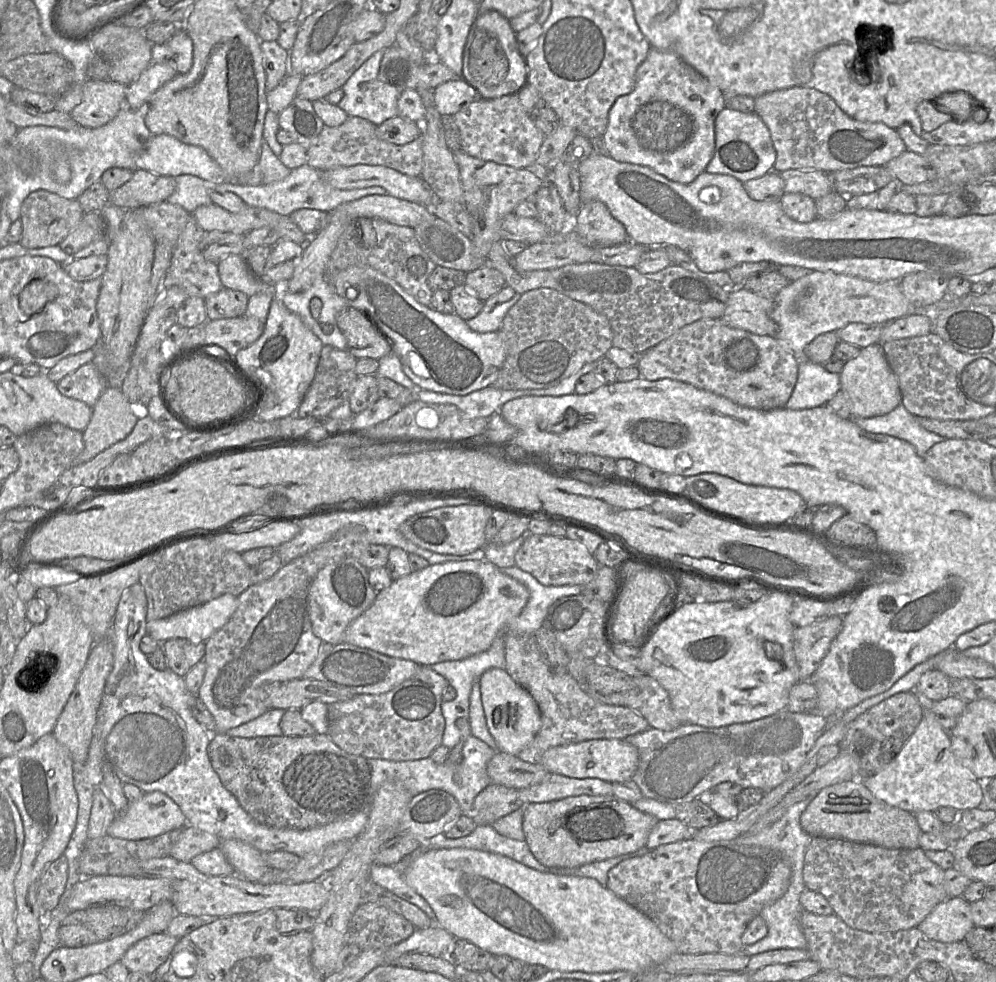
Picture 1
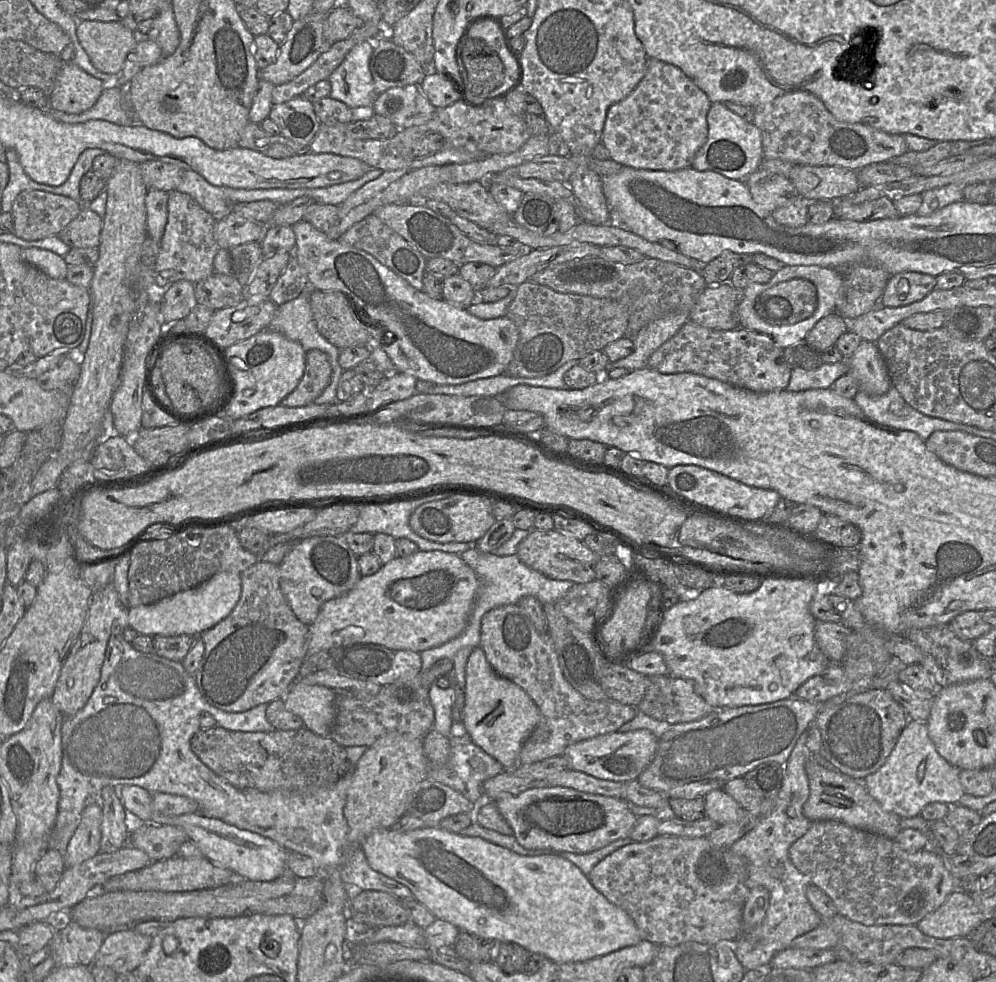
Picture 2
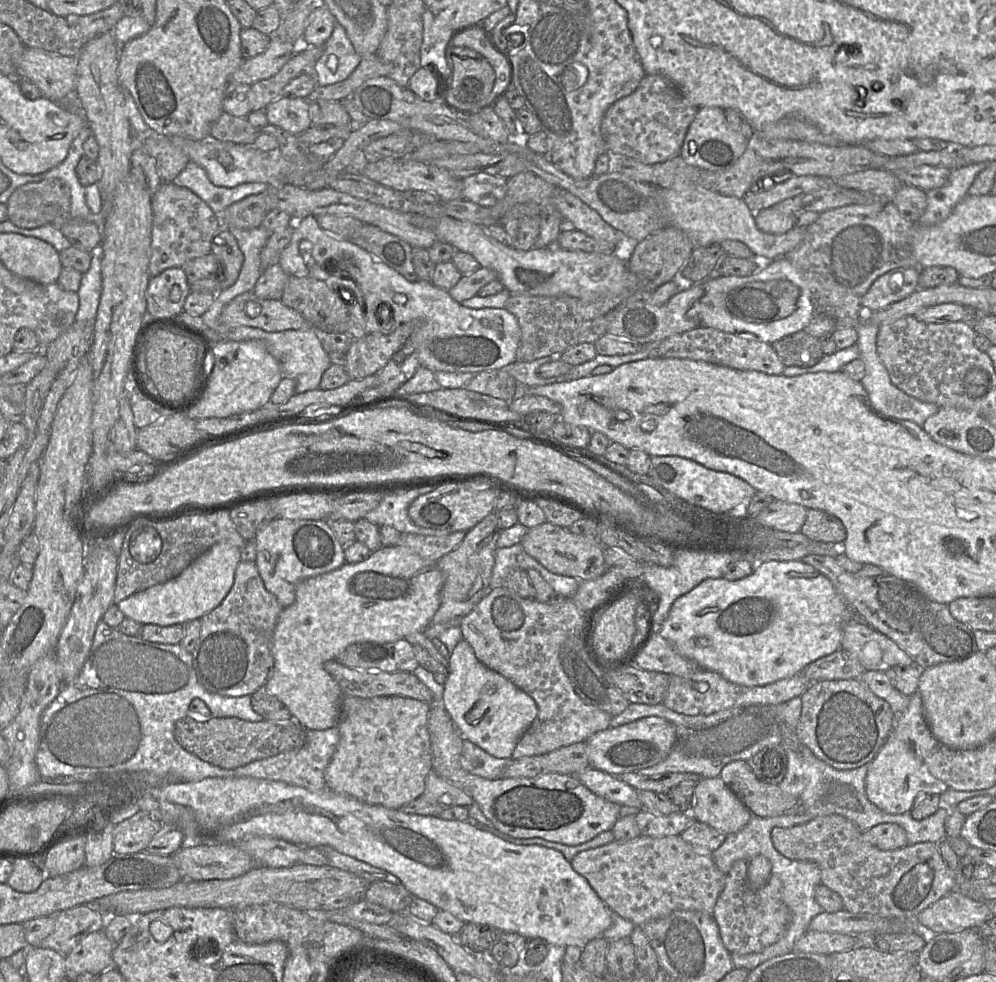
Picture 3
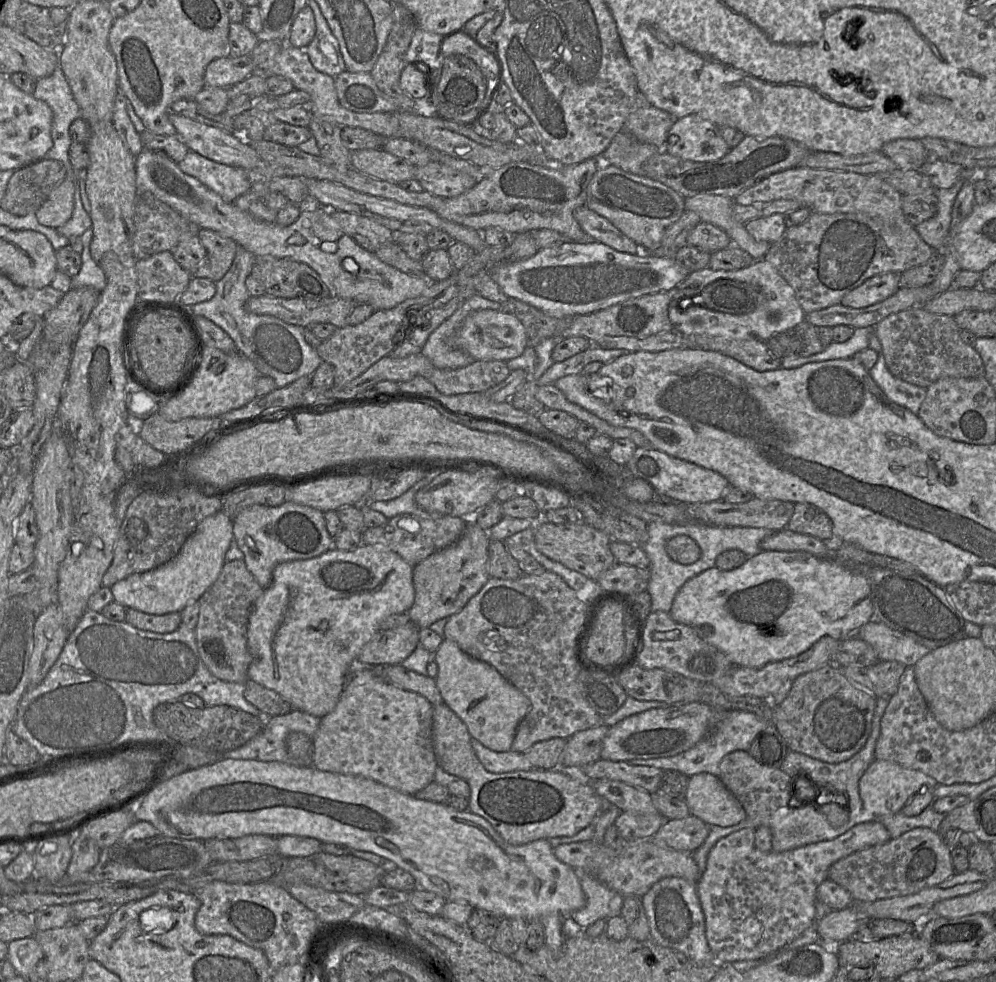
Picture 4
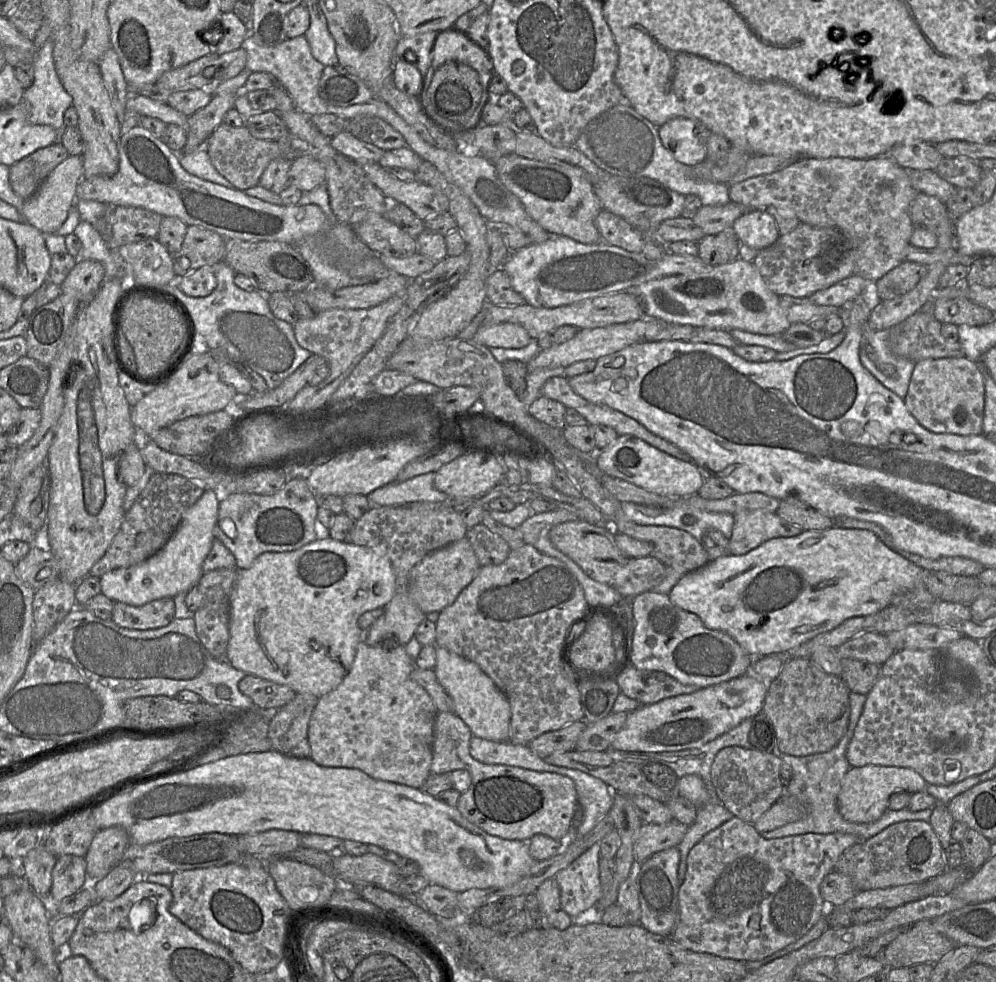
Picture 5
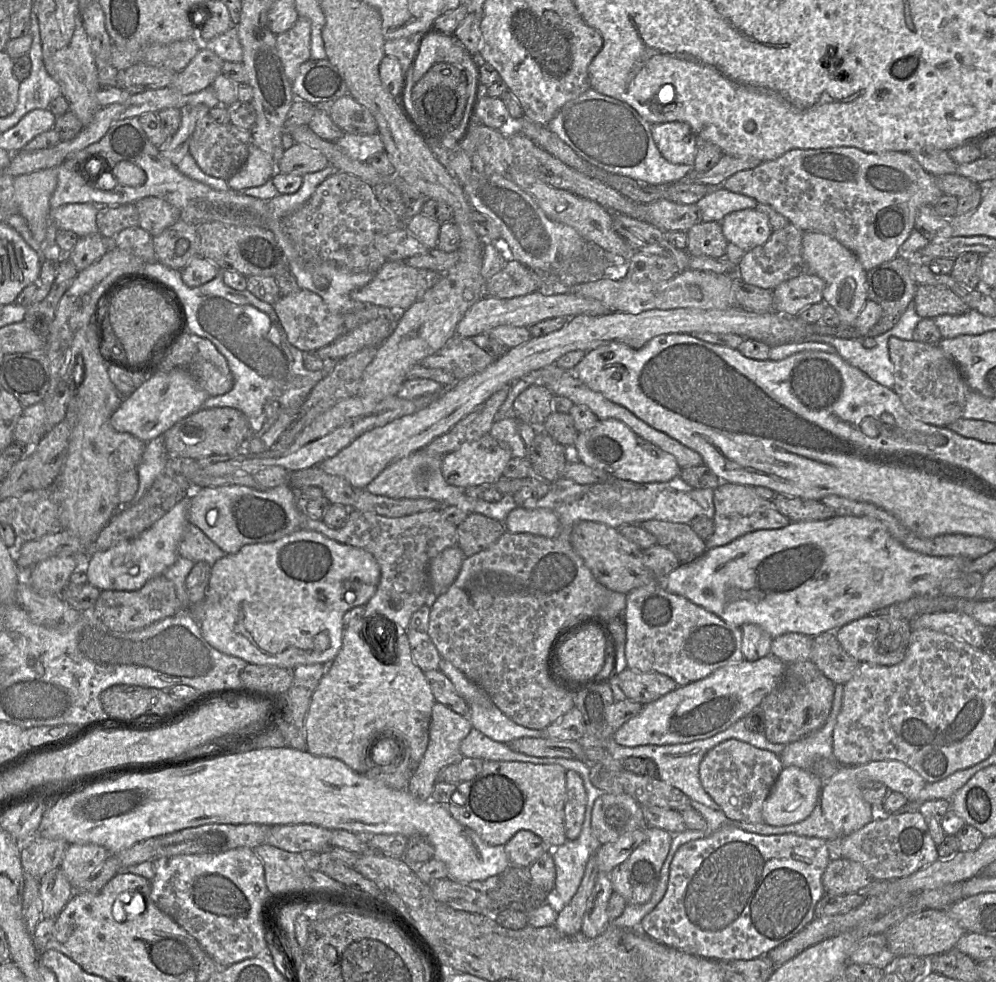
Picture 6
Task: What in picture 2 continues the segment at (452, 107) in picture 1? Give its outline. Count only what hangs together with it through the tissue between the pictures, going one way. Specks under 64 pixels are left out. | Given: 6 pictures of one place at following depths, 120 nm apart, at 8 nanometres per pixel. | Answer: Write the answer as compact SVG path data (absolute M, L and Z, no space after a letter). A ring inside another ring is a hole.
M429 71L418 85L428 101L437 109L443 109L463 100L461 87L450 77Z

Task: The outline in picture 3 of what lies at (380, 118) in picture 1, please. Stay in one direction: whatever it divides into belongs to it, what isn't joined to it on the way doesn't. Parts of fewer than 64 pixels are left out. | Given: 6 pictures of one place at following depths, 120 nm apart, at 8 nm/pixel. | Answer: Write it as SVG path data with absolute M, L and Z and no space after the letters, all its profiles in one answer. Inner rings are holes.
M336 23L330 38L323 45L323 53L314 67L317 84L327 86L347 79L361 62L345 29Z

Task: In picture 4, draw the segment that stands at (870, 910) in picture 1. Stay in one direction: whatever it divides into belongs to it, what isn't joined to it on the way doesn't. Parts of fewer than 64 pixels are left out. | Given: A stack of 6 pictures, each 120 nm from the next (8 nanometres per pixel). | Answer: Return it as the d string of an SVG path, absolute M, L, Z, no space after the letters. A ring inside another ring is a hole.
M918 827L883 844L858 850L838 860L830 867L827 879L849 891L854 902L875 902L907 896L936 886L955 873L950 851L938 831Z

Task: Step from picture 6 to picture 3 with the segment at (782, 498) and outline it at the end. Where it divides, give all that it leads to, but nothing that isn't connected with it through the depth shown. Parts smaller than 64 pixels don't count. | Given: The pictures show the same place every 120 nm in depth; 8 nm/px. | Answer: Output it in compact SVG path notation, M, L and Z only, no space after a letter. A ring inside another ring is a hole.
M808 509L800 532L815 541L843 543L846 529L839 518L819 509Z

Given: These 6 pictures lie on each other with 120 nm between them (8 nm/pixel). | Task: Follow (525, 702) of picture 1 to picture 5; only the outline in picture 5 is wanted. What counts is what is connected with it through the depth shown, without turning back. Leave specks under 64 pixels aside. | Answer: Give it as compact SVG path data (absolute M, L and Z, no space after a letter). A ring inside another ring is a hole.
M442 647L435 649L434 672L453 701L454 713L466 723L474 736L494 742L509 742L511 707L505 694L475 662Z

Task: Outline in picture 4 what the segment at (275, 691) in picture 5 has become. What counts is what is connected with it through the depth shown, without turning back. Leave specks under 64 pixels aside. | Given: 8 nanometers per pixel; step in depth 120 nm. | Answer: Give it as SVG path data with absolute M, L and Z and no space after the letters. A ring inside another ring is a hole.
M250 679L244 684L244 698L262 712L264 719L282 716L293 710L290 703L277 692Z

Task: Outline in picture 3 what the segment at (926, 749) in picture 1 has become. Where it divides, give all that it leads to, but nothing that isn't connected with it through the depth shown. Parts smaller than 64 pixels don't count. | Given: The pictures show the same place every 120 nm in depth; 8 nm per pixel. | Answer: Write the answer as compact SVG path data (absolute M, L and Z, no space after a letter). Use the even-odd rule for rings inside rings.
M893 730L875 759L869 763L865 793L868 800L878 809L891 814L903 814L910 813L922 796L940 796L948 788L943 781L929 772L926 765L915 755L911 745L898 739Z

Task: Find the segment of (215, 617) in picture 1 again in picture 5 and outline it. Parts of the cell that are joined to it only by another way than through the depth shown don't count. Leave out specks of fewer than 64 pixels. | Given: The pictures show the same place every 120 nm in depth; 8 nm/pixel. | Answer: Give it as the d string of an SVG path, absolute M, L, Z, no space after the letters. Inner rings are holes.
M204 491L200 499L184 514L170 540L156 554L128 568L115 569L99 578L101 593L131 606L143 606L162 598L174 598L198 585L204 571L203 562L215 539L213 528L217 521L220 501L213 491Z

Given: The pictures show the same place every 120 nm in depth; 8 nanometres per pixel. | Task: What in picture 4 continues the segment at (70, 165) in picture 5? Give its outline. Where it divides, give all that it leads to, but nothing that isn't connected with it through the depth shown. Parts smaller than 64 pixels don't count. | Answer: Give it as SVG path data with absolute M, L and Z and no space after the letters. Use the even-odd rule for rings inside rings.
M66 176L36 211L39 223L53 229L65 225L73 213L75 190L76 182Z

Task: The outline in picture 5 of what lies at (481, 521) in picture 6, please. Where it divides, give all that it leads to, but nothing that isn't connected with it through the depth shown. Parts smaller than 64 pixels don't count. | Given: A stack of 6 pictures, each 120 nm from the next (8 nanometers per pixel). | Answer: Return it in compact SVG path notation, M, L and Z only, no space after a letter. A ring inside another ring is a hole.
M483 523L469 528L466 538L471 543L481 566L502 564L511 551L507 541Z

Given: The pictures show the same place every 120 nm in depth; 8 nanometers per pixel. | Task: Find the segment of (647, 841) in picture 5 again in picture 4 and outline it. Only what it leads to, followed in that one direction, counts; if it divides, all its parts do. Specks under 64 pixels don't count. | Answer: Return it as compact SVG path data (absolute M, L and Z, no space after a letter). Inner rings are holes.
M697 816L665 820L653 836L664 845L680 851L695 851L706 840L710 825Z

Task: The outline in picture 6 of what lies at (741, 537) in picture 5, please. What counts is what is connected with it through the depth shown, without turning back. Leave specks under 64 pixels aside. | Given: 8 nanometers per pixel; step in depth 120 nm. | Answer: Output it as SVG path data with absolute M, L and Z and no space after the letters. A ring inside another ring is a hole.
M721 482L713 490L715 513L713 517L714 533L705 541L707 549L724 546L733 540L756 530L779 529L791 523L791 520L781 514L773 501L760 497L754 486Z

